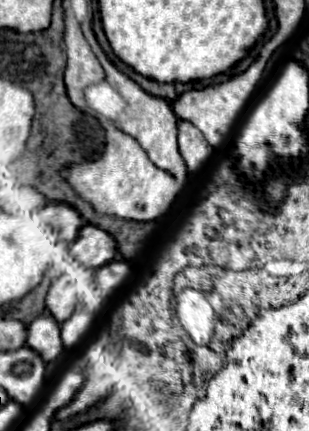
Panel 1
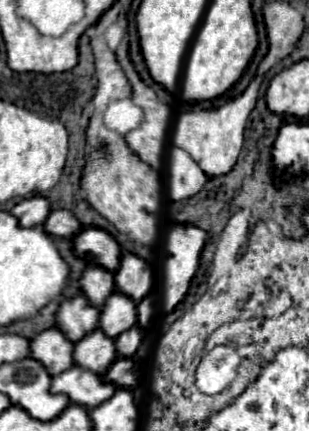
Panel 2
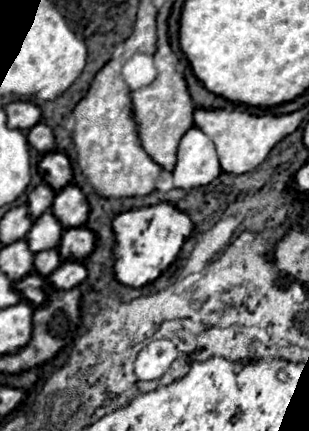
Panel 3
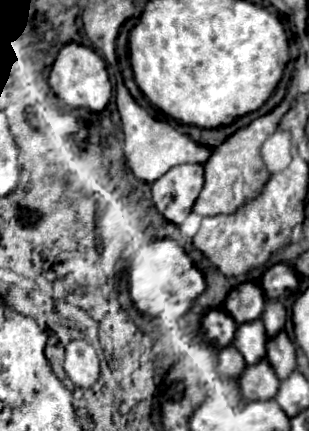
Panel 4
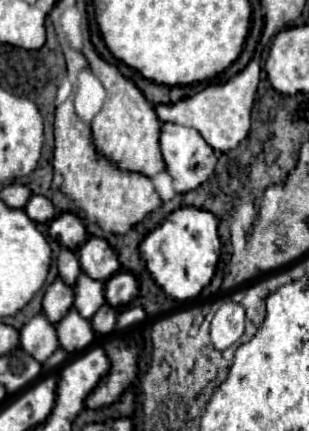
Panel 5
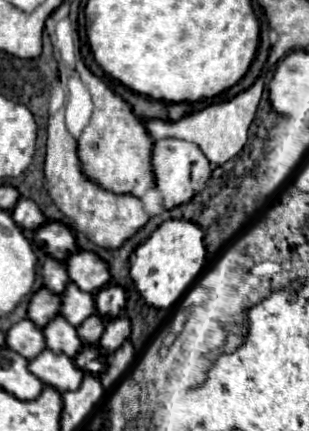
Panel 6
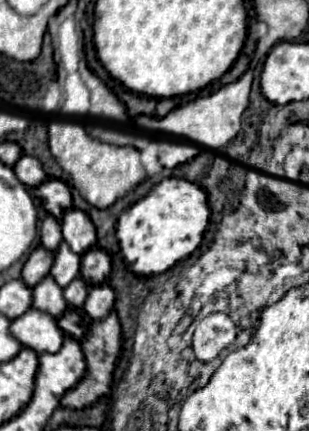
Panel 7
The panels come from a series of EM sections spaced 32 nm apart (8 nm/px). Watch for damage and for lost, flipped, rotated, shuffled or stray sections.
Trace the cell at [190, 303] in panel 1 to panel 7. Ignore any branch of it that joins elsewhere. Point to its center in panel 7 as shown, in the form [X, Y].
[217, 332]

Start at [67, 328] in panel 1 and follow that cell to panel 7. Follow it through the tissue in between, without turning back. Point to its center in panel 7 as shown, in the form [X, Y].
[49, 296]

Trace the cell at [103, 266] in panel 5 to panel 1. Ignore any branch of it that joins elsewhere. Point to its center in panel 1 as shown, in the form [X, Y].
[95, 248]

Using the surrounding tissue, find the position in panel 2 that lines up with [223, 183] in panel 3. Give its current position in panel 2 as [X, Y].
[215, 186]

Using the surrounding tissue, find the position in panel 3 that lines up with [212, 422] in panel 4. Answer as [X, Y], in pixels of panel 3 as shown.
[10, 327]

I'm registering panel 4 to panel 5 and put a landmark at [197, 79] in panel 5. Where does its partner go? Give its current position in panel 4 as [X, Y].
[178, 118]

